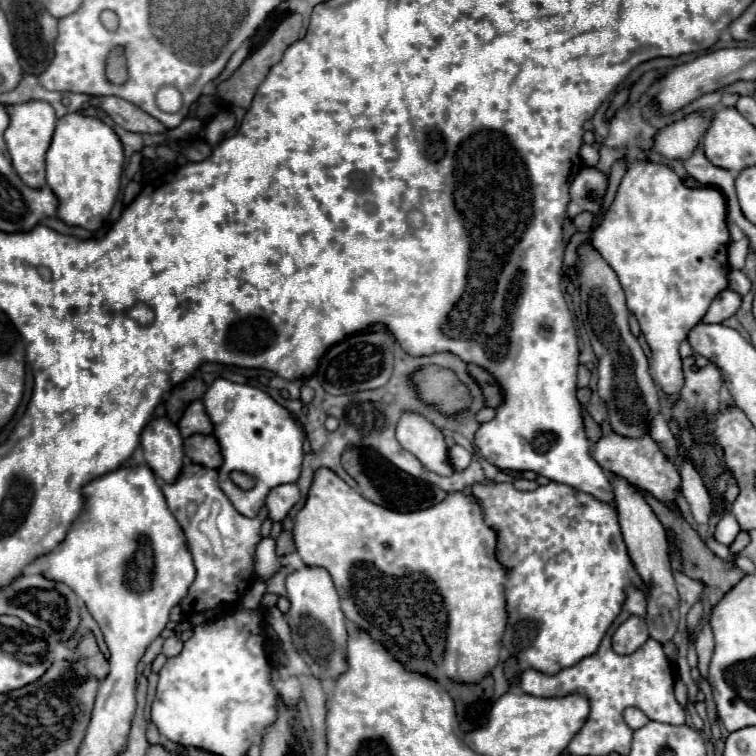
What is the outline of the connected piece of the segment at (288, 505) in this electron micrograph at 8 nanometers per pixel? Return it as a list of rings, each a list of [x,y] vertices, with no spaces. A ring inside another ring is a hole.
[[[296,483],[274,487],[266,499],[266,507],[270,509],[270,519],[282,521],[288,515],[288,511],[298,503],[298,499],[300,499],[300,489]]]

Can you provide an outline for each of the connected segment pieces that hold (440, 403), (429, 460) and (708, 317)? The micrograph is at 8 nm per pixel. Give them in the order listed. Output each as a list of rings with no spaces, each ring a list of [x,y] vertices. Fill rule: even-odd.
[[[428,365],[414,373],[414,383],[422,401],[438,407],[442,413],[452,415],[470,403],[468,389],[450,369]]]
[[[402,413],[396,425],[396,439],[404,449],[416,455],[422,465],[438,475],[452,473],[442,431],[420,413]]]
[[[724,289],[722,293],[716,295],[716,299],[708,307],[706,315],[702,317],[702,321],[704,323],[722,323],[724,319],[732,317],[738,311],[740,303],[742,303],[742,297],[738,293],[734,293],[730,289]]]

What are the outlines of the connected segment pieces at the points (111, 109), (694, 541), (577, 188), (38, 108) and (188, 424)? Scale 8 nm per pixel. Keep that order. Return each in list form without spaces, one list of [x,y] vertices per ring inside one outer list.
[[[100,97],[100,107],[126,131],[132,133],[166,133],[168,129],[156,121],[152,115],[144,113],[138,105],[132,105],[130,101],[124,101],[120,97]]]
[[[646,495],[646,501],[650,503],[652,511],[654,511],[656,517],[662,521],[662,525],[664,525],[666,529],[674,529],[676,541],[678,541],[678,547],[680,547],[680,553],[682,553],[684,575],[688,575],[688,577],[704,583],[704,585],[708,587],[708,599],[710,599],[710,603],[716,605],[716,603],[722,599],[722,595],[724,595],[728,589],[732,589],[732,587],[740,581],[740,577],[744,577],[744,571],[742,571],[734,561],[724,561],[724,559],[720,559],[718,555],[714,555],[714,553],[706,547],[706,543],[700,539],[700,535],[696,533],[696,529],[694,529],[684,517],[674,515],[662,501],[658,501],[658,499],[652,497],[652,495]]]
[[[582,167],[570,185],[568,217],[574,217],[582,211],[590,211],[594,217],[598,217],[606,191],[608,175],[596,167]]]
[[[32,99],[26,103],[16,103],[16,105],[6,105],[6,111],[10,115],[10,125],[4,133],[8,151],[12,155],[12,165],[16,173],[26,181],[30,187],[44,187],[46,185],[46,169],[44,169],[44,155],[46,149],[50,147],[52,133],[56,127],[56,113],[54,107],[48,101]]]
[[[198,399],[198,401],[192,401],[184,413],[184,417],[180,419],[178,423],[180,427],[180,433],[182,437],[190,437],[194,433],[202,433],[202,435],[210,435],[214,431],[214,425],[204,409],[204,403]]]

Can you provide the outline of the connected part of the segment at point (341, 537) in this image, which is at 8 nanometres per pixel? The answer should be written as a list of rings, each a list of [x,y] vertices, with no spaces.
[[[318,469],[314,475],[314,483],[312,489],[308,493],[306,505],[300,509],[300,513],[294,519],[294,543],[296,543],[296,551],[302,557],[302,561],[310,567],[324,567],[334,585],[336,591],[342,599],[342,611],[346,615],[346,619],[358,627],[360,631],[366,631],[376,643],[380,643],[396,661],[400,661],[408,671],[426,675],[434,681],[456,681],[456,683],[480,683],[496,665],[498,665],[498,657],[500,657],[500,643],[502,643],[502,633],[504,633],[504,625],[506,625],[506,613],[504,613],[504,567],[496,561],[494,557],[494,545],[496,545],[496,535],[492,533],[492,529],[488,529],[482,521],[482,513],[480,507],[476,505],[474,497],[466,497],[464,493],[456,491],[450,493],[442,503],[432,505],[422,511],[412,511],[412,513],[400,513],[400,511],[392,511],[386,507],[380,507],[368,499],[364,499],[358,491],[354,491],[352,487],[348,487],[336,473],[332,473],[330,469]]]

